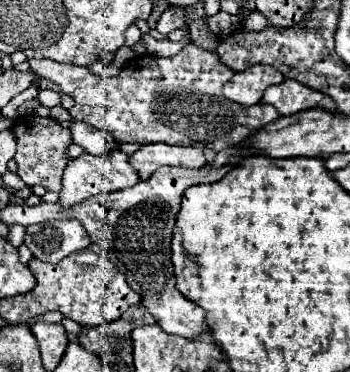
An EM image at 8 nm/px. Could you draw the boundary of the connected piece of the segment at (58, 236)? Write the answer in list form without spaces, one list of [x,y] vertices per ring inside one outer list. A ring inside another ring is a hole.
[[[77,220],[41,222],[25,228],[23,244],[31,250],[33,258],[57,264],[65,256],[85,250],[91,244],[89,234]]]

